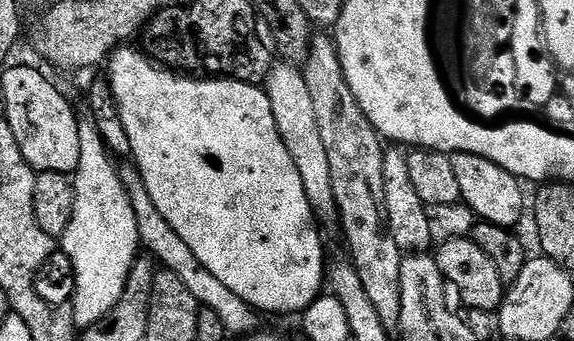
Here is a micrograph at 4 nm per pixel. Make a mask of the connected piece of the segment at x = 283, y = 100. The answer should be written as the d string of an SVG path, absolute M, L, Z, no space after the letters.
M276 64L272 66L265 89L269 96L269 104L273 108L273 120L277 120L277 132L281 132L281 140L285 148L289 148L289 156L293 156L293 164L297 164L297 172L301 172L301 184L305 184L305 196L311 205L311 213L320 227L340 225L337 200L333 196L333 176L329 176L329 152L325 152L325 143L321 141L321 132L317 129L317 112L313 112L313 100L309 97L309 84L305 84L302 69L295 64Z

